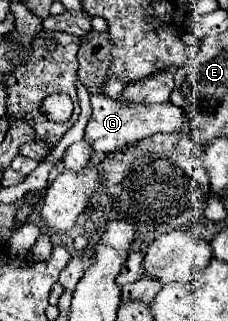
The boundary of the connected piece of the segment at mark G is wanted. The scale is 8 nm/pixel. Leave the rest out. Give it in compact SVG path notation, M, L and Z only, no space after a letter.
M92 95L92 117L86 125L84 141L90 143L92 151L96 155L108 155L124 149L126 143L134 143L140 139L146 139L154 133L178 133L182 127L190 125L188 117L182 109L170 105L170 103L158 103L158 105L124 105L116 99L108 99L104 95Z

